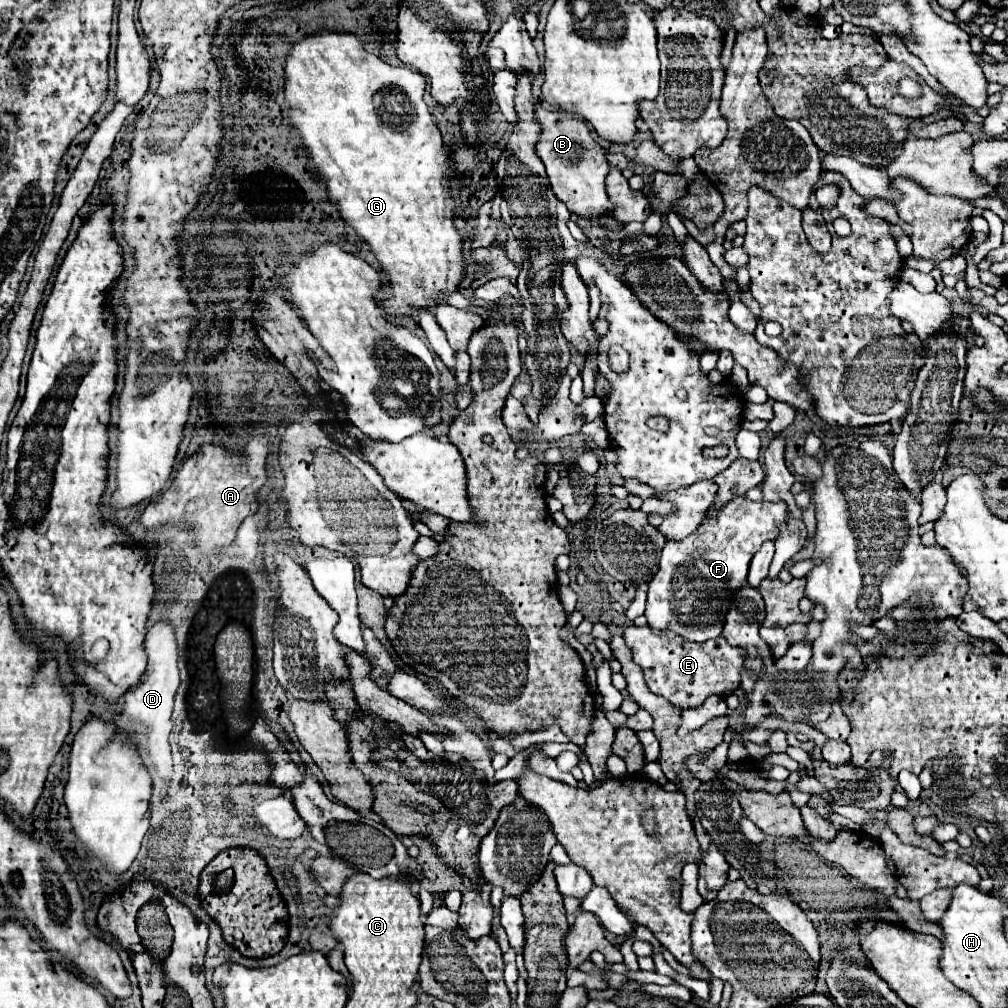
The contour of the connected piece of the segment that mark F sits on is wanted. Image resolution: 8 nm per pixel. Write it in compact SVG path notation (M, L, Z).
M737 497L725 507L719 507L715 515L709 515L689 537L667 541L659 571L647 589L645 617L649 627L673 631L693 643L717 639L723 631L725 613L729 611L735 591L745 585L751 557L765 541L775 541L779 537L779 525L785 521L785 505Z

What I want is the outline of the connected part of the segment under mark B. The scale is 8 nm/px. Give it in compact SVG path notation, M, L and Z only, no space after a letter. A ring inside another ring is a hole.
M541 105L535 107L535 115L543 129L541 139L537 143L537 155L545 163L555 197L567 205L569 213L583 219L591 219L593 225L611 229L611 225L601 223L601 217L611 217L615 211L615 205L607 199L605 191L605 177L609 173L605 149L591 137L591 131L587 129L583 119L557 111L547 111Z

